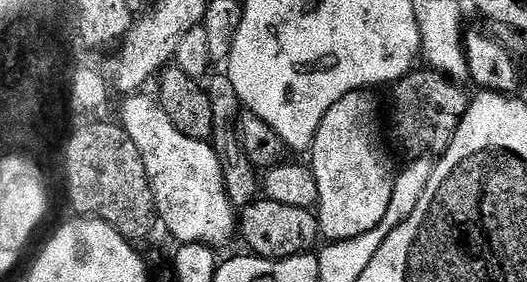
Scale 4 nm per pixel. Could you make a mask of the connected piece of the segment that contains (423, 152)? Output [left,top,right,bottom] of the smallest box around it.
[391,68,469,156]

